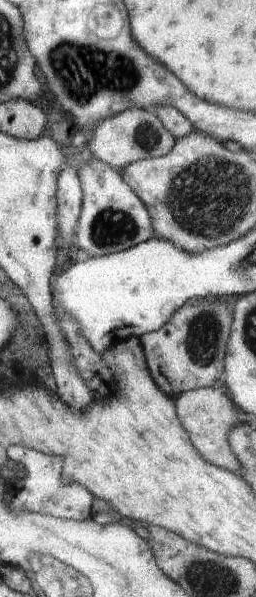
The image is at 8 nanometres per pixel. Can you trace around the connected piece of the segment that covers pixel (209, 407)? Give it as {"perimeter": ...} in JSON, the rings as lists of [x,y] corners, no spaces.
{"perimeter":[[[191,389],[177,396],[176,413],[180,418],[183,428],[187,431],[193,446],[201,453],[201,456],[215,466],[224,468],[230,473],[238,474],[240,464],[233,454],[225,432],[237,423],[237,407],[219,389]]]}

